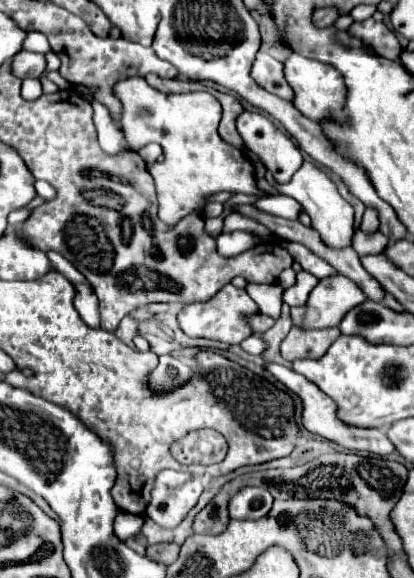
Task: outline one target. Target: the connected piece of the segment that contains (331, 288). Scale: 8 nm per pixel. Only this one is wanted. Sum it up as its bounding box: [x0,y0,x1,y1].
[292,275,364,329]

